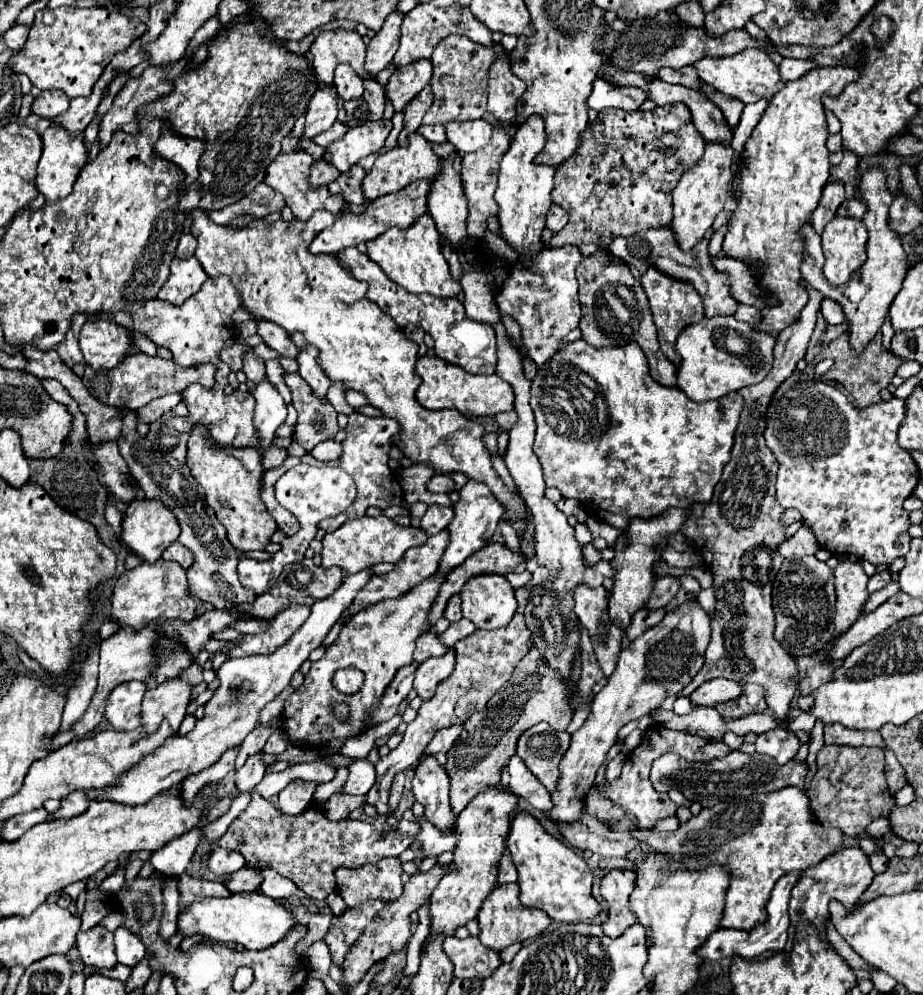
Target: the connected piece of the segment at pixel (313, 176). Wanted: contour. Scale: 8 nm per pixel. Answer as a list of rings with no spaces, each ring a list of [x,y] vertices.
[[[320,160],[320,162],[314,162],[310,166],[310,186],[312,188],[320,188],[320,186],[326,186],[330,182],[334,182],[338,178],[338,170],[334,170],[334,166],[330,166],[328,162]]]

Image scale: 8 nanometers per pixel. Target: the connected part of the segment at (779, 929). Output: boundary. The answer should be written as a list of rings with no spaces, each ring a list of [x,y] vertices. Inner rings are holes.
[[[794,872],[794,874],[786,874],[782,876],[774,890],[772,890],[772,898],[766,904],[766,912],[768,918],[762,924],[756,924],[752,930],[742,932],[742,930],[734,930],[734,928],[718,928],[714,934],[708,936],[708,940],[704,942],[704,946],[700,946],[698,954],[704,960],[722,960],[722,958],[732,958],[736,956],[744,956],[744,958],[756,958],[766,950],[784,950],[786,946],[786,938],[788,938],[788,928],[790,928],[790,916],[788,916],[788,900],[790,900],[790,890],[794,886],[794,880],[800,878],[802,872]]]

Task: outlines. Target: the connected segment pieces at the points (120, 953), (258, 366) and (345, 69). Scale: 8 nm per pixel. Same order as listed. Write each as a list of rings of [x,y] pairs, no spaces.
[[[126,926],[116,928],[116,932],[114,932],[114,946],[116,946],[118,962],[120,964],[126,964],[130,968],[134,968],[142,960],[144,952],[146,952],[146,946],[142,944],[140,936],[134,934]]]
[[[252,350],[244,354],[244,368],[242,368],[242,370],[244,370],[246,378],[252,380],[254,384],[258,384],[258,382],[262,382],[262,380],[266,378],[264,360],[262,360],[262,358],[256,358],[256,356],[252,354]]]
[[[340,64],[340,66],[336,68],[334,84],[336,84],[338,94],[340,94],[344,100],[360,98],[360,94],[364,92],[362,78],[360,78],[360,76],[358,76],[358,74],[348,66],[348,64]]]

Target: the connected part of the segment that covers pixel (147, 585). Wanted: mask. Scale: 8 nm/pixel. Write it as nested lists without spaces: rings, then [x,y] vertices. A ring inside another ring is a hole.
[[[158,560],[156,564],[140,564],[132,570],[126,570],[114,584],[112,592],[112,618],[116,618],[122,626],[142,628],[150,620],[164,622],[172,618],[190,620],[196,616],[196,604],[190,596],[186,571],[174,562]]]

